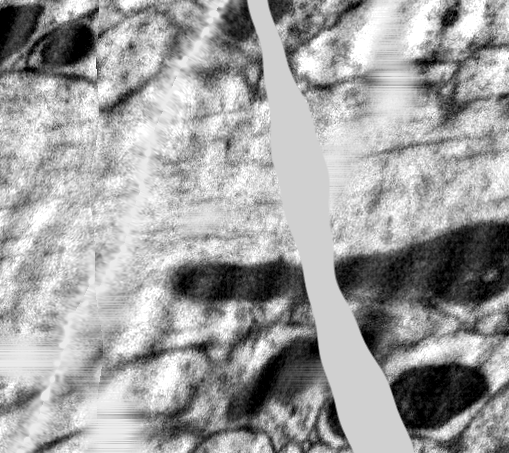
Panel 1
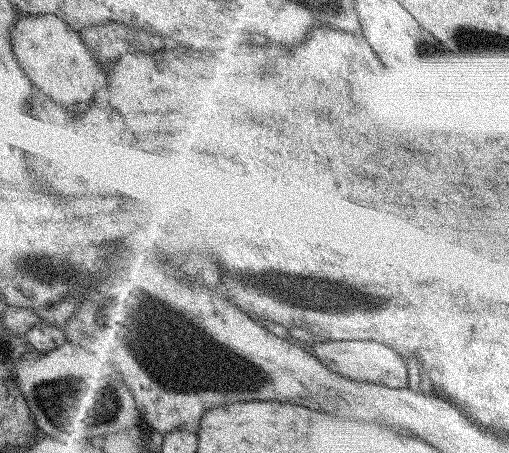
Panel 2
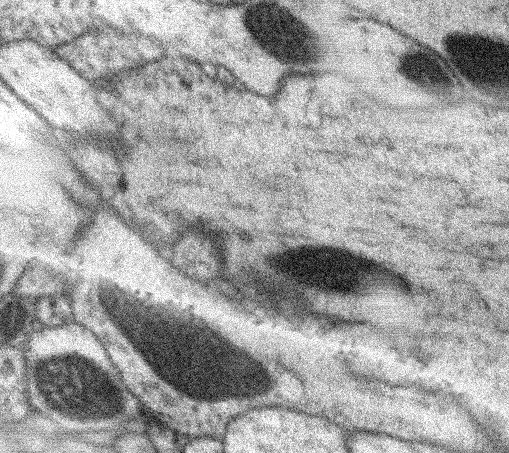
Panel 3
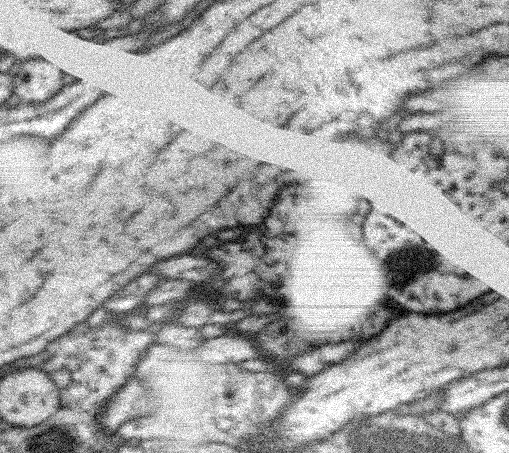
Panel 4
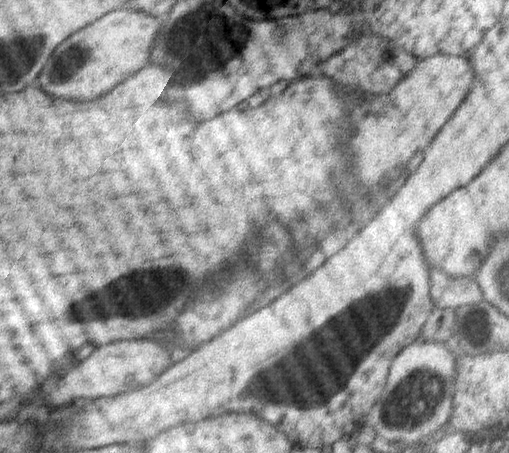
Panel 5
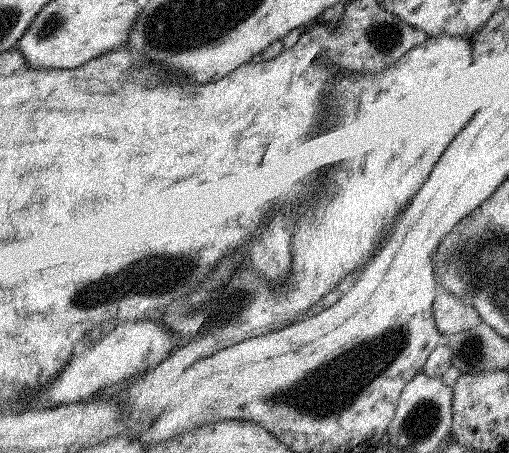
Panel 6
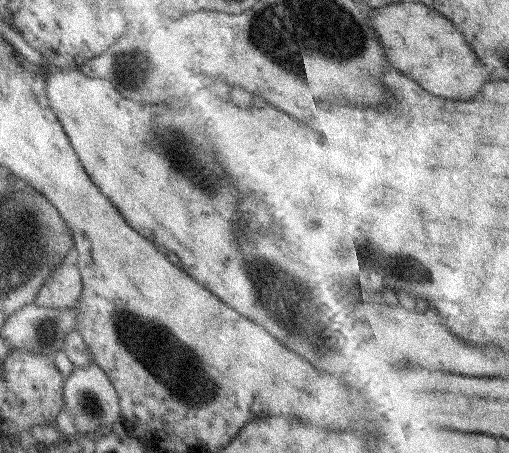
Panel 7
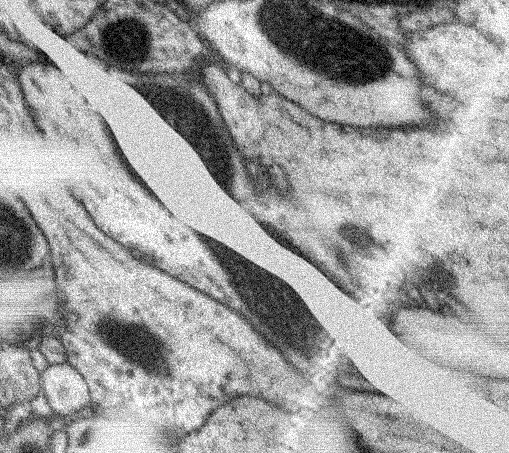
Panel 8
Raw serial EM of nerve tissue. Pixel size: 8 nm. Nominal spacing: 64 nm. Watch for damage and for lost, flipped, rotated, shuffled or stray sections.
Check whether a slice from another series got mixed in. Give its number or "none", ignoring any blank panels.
4

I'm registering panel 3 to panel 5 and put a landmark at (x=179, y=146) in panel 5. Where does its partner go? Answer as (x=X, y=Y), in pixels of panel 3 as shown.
(x=292, y=130)

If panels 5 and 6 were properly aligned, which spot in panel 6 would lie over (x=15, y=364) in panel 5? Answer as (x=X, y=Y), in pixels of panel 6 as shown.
(x=40, y=353)

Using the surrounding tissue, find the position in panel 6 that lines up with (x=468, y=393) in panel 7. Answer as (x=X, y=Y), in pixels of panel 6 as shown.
(x=51, y=425)

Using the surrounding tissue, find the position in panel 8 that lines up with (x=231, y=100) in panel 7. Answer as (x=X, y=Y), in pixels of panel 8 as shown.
(x=242, y=86)

